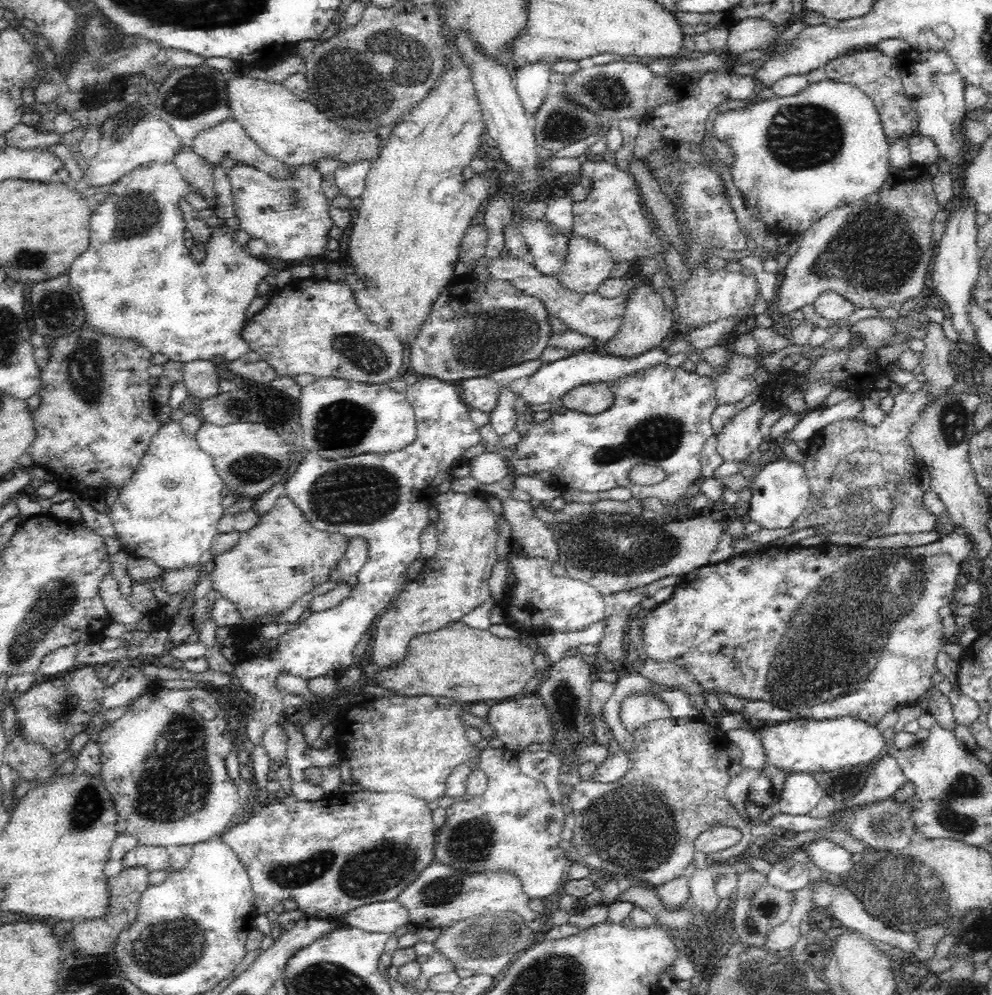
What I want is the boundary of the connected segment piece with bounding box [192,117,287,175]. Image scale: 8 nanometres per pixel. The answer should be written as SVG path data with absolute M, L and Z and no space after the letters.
M230 117L208 130L200 130L192 141L192 147L196 154L212 165L231 157L238 164L249 164L272 175L277 173L284 175L287 169L282 161L260 150L258 145L246 135L241 125L236 124Z

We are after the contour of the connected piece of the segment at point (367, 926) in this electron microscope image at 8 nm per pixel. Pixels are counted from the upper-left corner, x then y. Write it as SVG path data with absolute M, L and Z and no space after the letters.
M398 900L371 902L347 912L343 920L364 931L391 935L409 921L408 907Z

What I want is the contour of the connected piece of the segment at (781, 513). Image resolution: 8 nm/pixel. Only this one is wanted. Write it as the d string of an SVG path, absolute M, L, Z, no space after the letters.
M789 458L764 464L760 474L752 477L750 505L746 516L764 530L786 530L792 528L798 516L809 503L810 489L802 465Z

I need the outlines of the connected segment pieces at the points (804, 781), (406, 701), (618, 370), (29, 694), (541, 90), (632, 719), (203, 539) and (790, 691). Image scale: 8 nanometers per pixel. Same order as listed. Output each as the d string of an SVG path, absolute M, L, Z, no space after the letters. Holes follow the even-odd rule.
M790 773L783 784L779 800L780 811L792 816L804 816L818 805L822 786L814 779L813 773Z
M382 696L349 705L340 732L335 732L337 751L350 764L351 779L360 791L403 792L422 799L426 805L448 795L448 776L460 766L469 768L466 790L457 800L468 800L481 793L487 785L487 777L478 768L480 748L466 738L464 712L469 712L471 703L440 696Z
M654 348L646 355L636 359L624 361L609 355L600 355L592 352L576 352L574 355L543 365L536 374L527 380L527 385L521 393L521 398L526 405L532 407L548 407L549 402L553 399L561 399L564 394L567 394L581 384L589 382L610 382L614 379L620 379L622 376L630 376L640 368L648 368L656 364L664 364L669 359L670 354L666 348Z
M77 666L48 679L40 679L12 701L16 723L22 725L28 740L40 741L53 753L63 752L76 734L86 731L91 718L103 709L103 680L96 675L96 666Z
M543 62L528 64L514 70L515 87L523 109L530 117L536 116L542 108L546 96L553 89L549 76L552 74L552 63Z
M640 689L628 693L622 701L620 718L633 734L636 727L642 727L646 723L671 718L670 705L656 689Z
M170 422L160 424L156 434L150 439L148 448L143 452L142 460L140 460L140 467L136 468L136 472L129 477L127 481L121 486L116 502L112 504L110 510L105 510L106 516L112 520L112 530L118 536L118 542L121 544L121 549L128 552L130 557L149 559L156 567L166 570L180 570L196 564L200 560L200 556L204 554L211 547L211 542L218 534L217 524L220 517L223 515L223 506L220 506L220 499L224 493L224 483L220 479L220 475L216 473L212 459L198 446L195 435L184 434L178 422Z
M955 528L954 531L948 535L945 535L942 538L939 538L936 542L932 544L926 544L924 546L918 547L908 547L896 545L892 549L882 549L877 548L872 545L863 545L860 547L849 547L848 545L835 545L828 541L821 543L819 545L813 547L804 547L804 546L780 546L778 544L771 544L770 546L762 547L755 551L750 551L749 553L742 553L741 555L734 555L732 558L725 560L724 562L719 562L714 565L706 565L688 574L682 576L681 581L673 590L673 594L670 597L670 600L664 601L663 603L658 603L656 608L652 609L648 612L648 616L645 619L645 628L644 628L644 636L643 636L643 647L645 648L645 653L648 657L656 662L664 663L672 663L678 666L681 666L684 670L687 670L690 674L694 675L694 678L698 679L698 682L710 692L710 694L719 694L719 696L723 694L732 694L732 696L736 696L736 698L740 698L743 702L745 701L764 701L782 710L786 710L791 712L795 718L804 717L807 719L829 719L832 717L841 717L841 716L853 716L858 720L867 721L868 724L876 725L881 718L889 711L896 710L899 706L904 706L905 704L910 704L916 702L920 702L926 694L931 694L930 706L928 706L927 710L930 711L936 722L941 723L942 727L945 729L951 729L953 732L958 727L957 722L955 721L955 716L953 715L952 705L949 703L947 699L947 695L944 695L939 692L937 687L932 685L931 676L936 672L936 658L942 652L941 644L944 638L944 631L942 626L942 618L940 617L940 608L947 605L953 604L953 599L955 596L956 590L956 580L958 580L958 576L960 576L960 570L962 570L962 566L964 566L964 562L968 562L968 560L974 559L976 556L976 546L975 541L972 540L972 536L970 533L964 529ZM810 630L814 630L816 632L816 640L814 640L814 644L812 644L812 640L808 640L808 638L812 638L808 632Z

